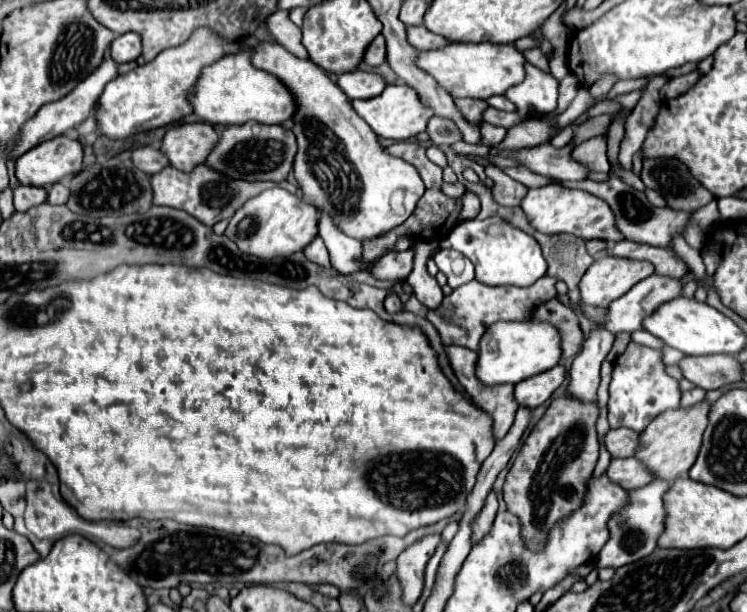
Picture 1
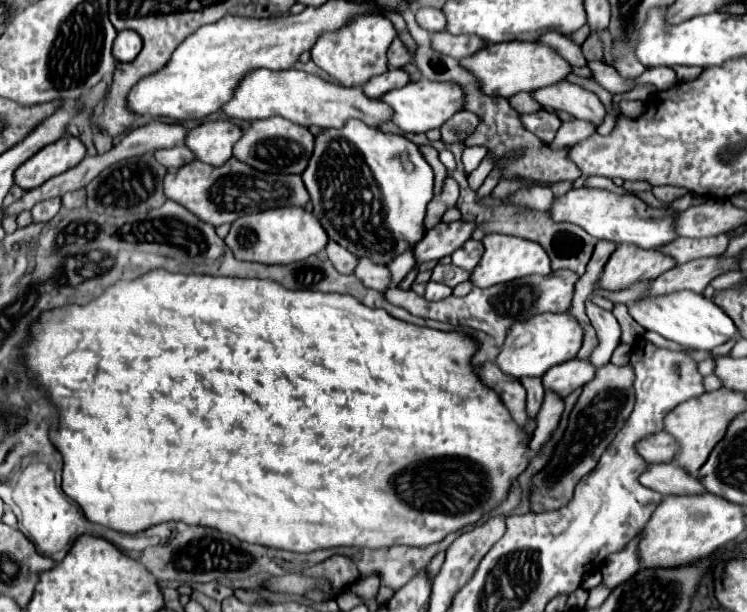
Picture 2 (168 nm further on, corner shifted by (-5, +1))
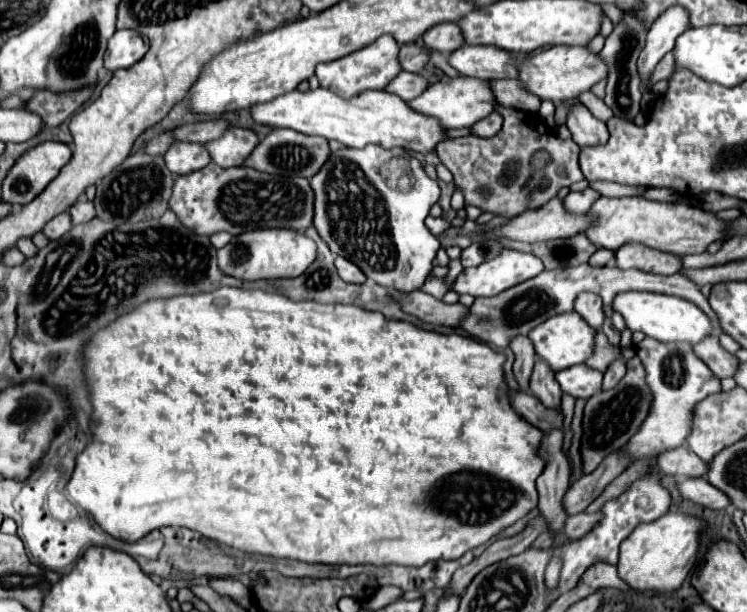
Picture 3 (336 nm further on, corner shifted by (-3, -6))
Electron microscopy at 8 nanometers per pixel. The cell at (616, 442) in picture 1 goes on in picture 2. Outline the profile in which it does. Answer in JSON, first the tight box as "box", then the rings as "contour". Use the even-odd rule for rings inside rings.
{"box":[637,432,675,464],"contour":[[[659,432],[655,436],[649,436],[637,444],[637,452],[649,462],[649,464],[663,464],[671,462],[671,456],[675,456],[675,438],[667,436],[667,432]]]}

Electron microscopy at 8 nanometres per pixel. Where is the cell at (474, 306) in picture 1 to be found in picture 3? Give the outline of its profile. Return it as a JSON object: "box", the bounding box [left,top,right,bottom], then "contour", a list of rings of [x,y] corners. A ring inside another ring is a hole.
{"box":[459,263,719,349],"contour":[[[585,263],[585,267],[567,267],[565,271],[543,271],[541,275],[527,279],[525,283],[519,283],[499,295],[477,297],[459,327],[485,343],[505,349],[505,347],[509,347],[509,343],[515,337],[527,335],[533,327],[543,323],[545,319],[573,311],[577,295],[585,293],[585,291],[597,293],[603,299],[603,305],[607,305],[607,307],[611,307],[615,295],[619,295],[623,291],[651,291],[651,293],[683,297],[683,299],[695,303],[701,311],[705,311],[709,315],[711,323],[715,325],[715,331],[719,331],[717,317],[711,311],[707,299],[703,297],[703,293],[697,287],[693,287],[693,283],[685,283],[685,279],[681,279],[681,273],[663,277],[663,275],[649,275],[643,271],[617,271],[617,267],[605,267],[605,269],[597,267],[595,269],[589,263]]]}

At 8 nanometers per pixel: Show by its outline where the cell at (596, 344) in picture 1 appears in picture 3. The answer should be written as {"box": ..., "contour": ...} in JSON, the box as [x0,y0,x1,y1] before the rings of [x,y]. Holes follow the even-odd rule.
{"box":[575,293,605,329],"contour":[[[581,293],[577,297],[577,303],[575,303],[575,311],[593,327],[593,329],[601,329],[603,321],[605,321],[605,313],[603,313],[603,303],[601,303],[601,297],[599,295],[593,295],[593,293]]]}

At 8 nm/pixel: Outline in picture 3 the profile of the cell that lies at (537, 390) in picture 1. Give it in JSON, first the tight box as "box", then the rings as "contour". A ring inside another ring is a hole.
{"box":[555,365,603,399],"contour":[[[573,365],[565,371],[557,371],[555,373],[557,383],[561,385],[563,393],[571,395],[571,397],[581,397],[581,399],[589,399],[589,395],[593,395],[597,389],[601,389],[603,383],[603,373],[595,371],[587,365]]]}

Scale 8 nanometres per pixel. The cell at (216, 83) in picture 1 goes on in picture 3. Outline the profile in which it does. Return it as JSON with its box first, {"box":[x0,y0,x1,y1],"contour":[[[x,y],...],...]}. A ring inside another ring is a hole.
{"box":[249,87,443,153],"contour":[[[325,87],[307,91],[293,89],[267,103],[253,105],[249,113],[259,125],[289,127],[305,135],[335,139],[347,147],[365,147],[369,143],[377,143],[383,147],[403,147],[409,151],[429,153],[439,141],[443,141],[443,129],[437,127],[433,119],[417,115],[417,111],[409,109],[403,99],[385,91],[361,91],[351,99],[343,99]]]}

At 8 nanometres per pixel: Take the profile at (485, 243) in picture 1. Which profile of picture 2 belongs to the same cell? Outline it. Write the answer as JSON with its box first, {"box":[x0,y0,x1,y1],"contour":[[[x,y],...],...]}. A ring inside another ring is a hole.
{"box":[469,234,551,288],"contour":[[[487,234],[483,238],[483,246],[485,246],[485,252],[469,278],[473,286],[489,288],[489,286],[509,282],[515,278],[523,278],[529,274],[549,274],[551,272],[549,256],[537,242],[515,238],[515,236],[503,236],[503,234]]]}

